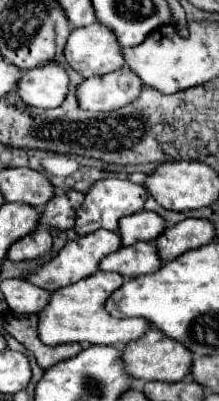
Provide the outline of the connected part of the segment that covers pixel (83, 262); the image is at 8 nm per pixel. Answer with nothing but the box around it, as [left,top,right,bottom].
[27,229,121,291]

